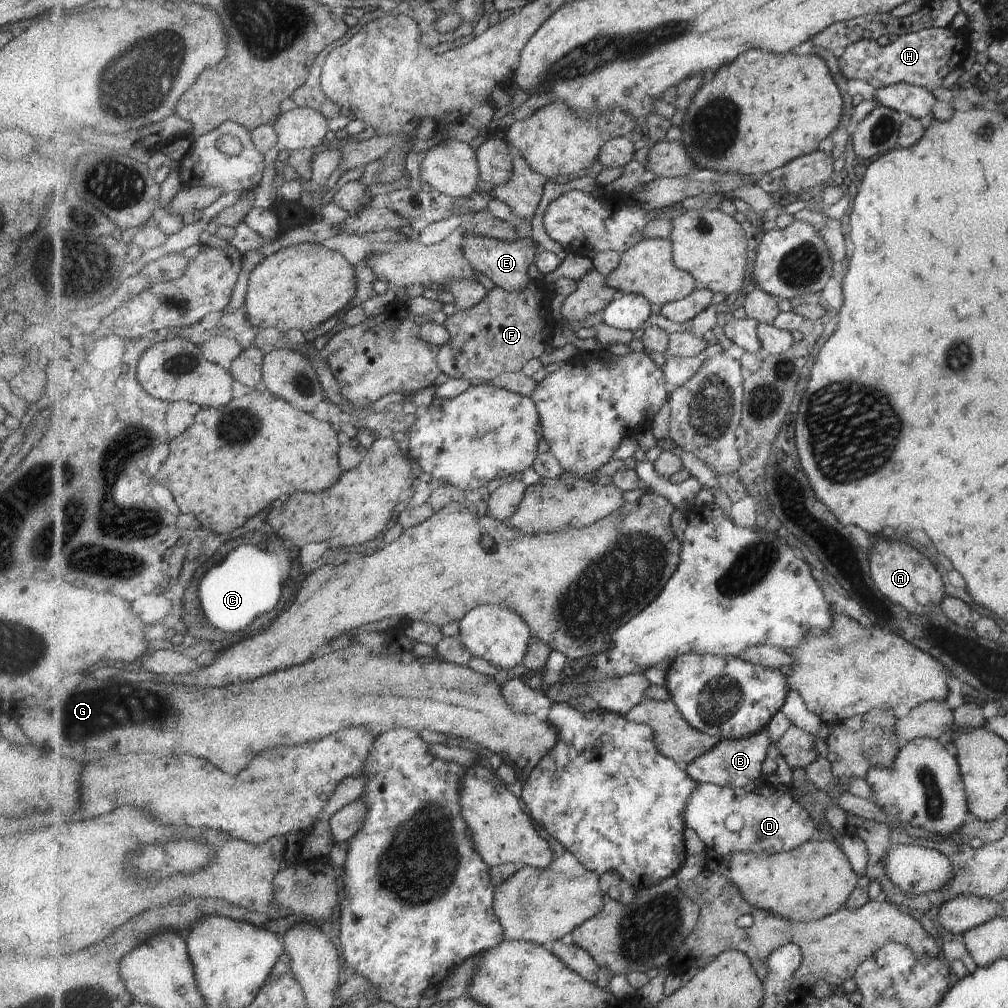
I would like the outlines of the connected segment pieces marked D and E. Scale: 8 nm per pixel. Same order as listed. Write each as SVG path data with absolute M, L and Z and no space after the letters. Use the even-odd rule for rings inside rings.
M713 783L699 785L691 797L689 806L686 808L686 824L696 832L700 840L704 842L706 848L717 851L722 855L736 852L784 853L814 840L819 832L816 822L807 812L807 809L799 805L793 796L769 786L759 788L759 784L757 786L750 785L749 787L731 785L722 787ZM731 814L740 814L744 819L744 826L740 831L732 832L727 828L725 822L727 822L727 818Z
M461 234L460 238L466 258L470 260L475 270L485 274L495 283L495 286L504 288L509 292L515 292L519 289L525 289L531 284L527 272L529 272L529 266L534 263L534 258L538 254L537 250L541 249L541 246L531 237L504 241L483 235L465 236L465 234Z

